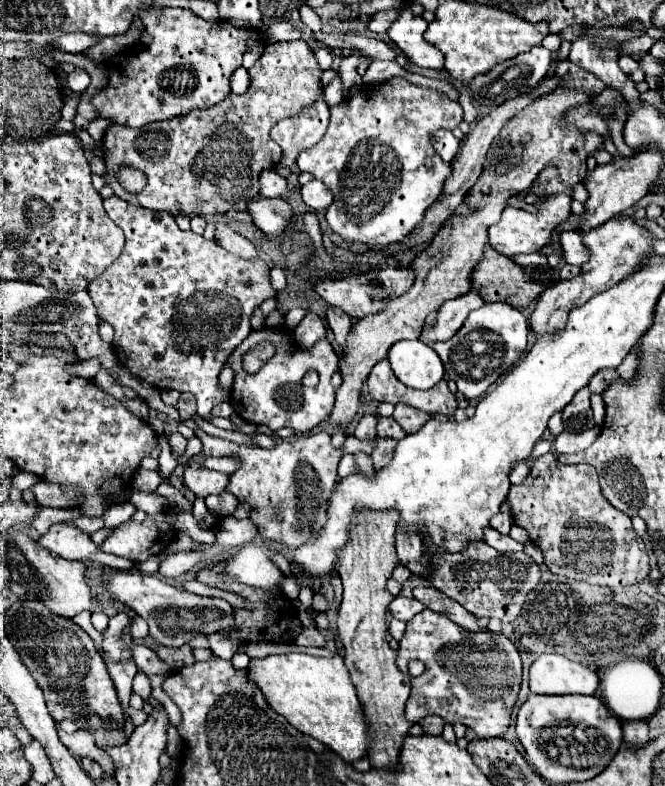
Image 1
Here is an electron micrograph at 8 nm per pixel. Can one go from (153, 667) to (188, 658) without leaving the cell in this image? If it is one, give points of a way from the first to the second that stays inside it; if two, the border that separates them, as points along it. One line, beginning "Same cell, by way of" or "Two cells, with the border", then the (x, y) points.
Two cells, with the border (133, 640), (135, 644), (143, 645), (154, 651), (173, 670)

